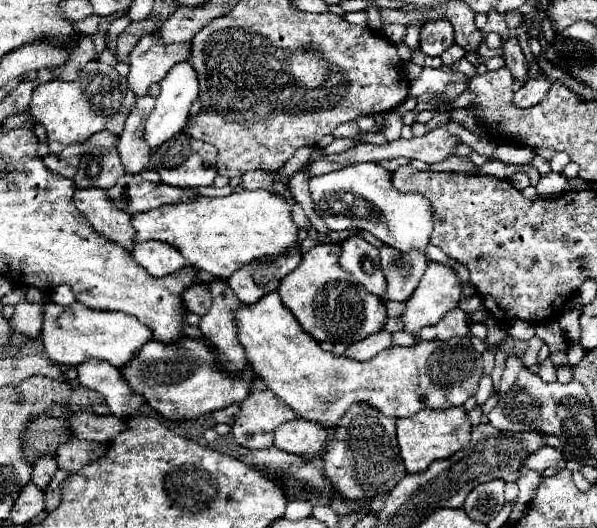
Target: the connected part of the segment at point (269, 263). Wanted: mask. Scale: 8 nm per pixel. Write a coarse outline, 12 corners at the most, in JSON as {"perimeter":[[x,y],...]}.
{"perimeter":[[301,256],[261,258],[231,276],[243,304],[275,292]]}

